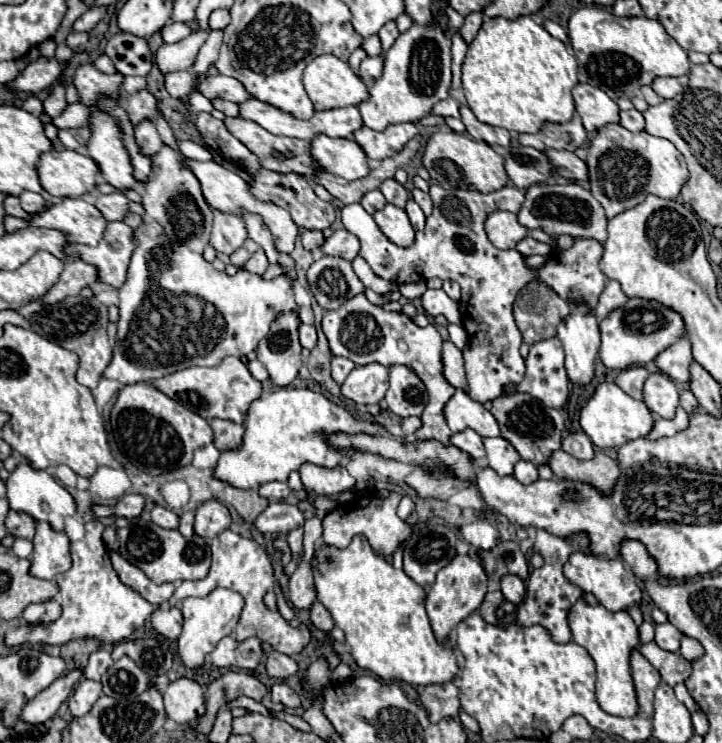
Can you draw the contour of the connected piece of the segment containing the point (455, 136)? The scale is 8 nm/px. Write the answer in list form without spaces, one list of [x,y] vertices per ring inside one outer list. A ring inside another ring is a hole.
[[[433,133],[427,141],[423,153],[423,165],[431,175],[433,185],[441,185],[445,189],[473,189],[479,193],[491,193],[507,183],[507,173],[503,167],[503,157],[495,153],[487,143],[473,141],[459,133]]]

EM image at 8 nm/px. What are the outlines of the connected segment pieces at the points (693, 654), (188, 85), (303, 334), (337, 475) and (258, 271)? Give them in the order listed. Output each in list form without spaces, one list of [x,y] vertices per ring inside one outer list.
[[[683,635],[683,641],[681,641],[681,651],[679,651],[687,661],[695,661],[699,657],[703,657],[703,645],[699,641],[695,641],[693,637],[687,637]]]
[[[177,71],[177,73],[169,73],[165,75],[165,87],[171,93],[171,97],[185,97],[191,93],[193,89],[193,75],[189,71]]]
[[[301,325],[299,327],[299,339],[305,349],[313,349],[317,345],[317,331],[313,325]]]
[[[305,463],[299,469],[303,487],[319,497],[333,497],[337,493],[343,493],[351,487],[355,487],[355,479],[347,473],[345,467],[327,469],[313,463]]]
[[[261,249],[255,251],[255,253],[251,255],[251,259],[245,263],[245,269],[247,269],[249,273],[255,273],[255,275],[263,275],[267,267],[269,267],[269,263],[267,263],[267,257],[265,257],[265,253],[263,253]]]

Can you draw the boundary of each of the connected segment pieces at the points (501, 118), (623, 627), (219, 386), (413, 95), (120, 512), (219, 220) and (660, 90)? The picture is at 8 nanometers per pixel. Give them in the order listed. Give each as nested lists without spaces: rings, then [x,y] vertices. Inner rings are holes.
[[[521,15],[517,19],[491,17],[485,19],[477,37],[469,43],[469,51],[463,63],[463,91],[465,99],[481,123],[503,127],[515,133],[537,133],[545,121],[567,123],[575,115],[575,103],[571,89],[577,85],[577,59],[569,47],[551,37],[543,25]]]
[[[585,593],[569,611],[569,627],[573,631],[573,641],[587,649],[591,659],[595,661],[597,703],[609,715],[619,717],[635,717],[639,713],[637,695],[631,679],[629,655],[639,643],[637,625],[629,617],[627,611],[607,611],[591,593]]]
[[[225,357],[217,367],[187,367],[167,377],[153,381],[159,391],[179,401],[183,407],[201,415],[203,419],[225,419],[243,423],[249,405],[261,395],[261,383],[249,373],[239,357]]]
[[[447,7],[447,17],[449,17],[449,31],[441,31],[439,27],[421,27],[417,23],[411,25],[411,29],[395,41],[395,45],[385,53],[385,69],[381,79],[373,83],[373,89],[369,89],[369,99],[359,105],[363,123],[373,129],[373,131],[383,131],[389,125],[395,123],[409,123],[423,119],[425,115],[431,113],[433,105],[449,97],[451,89],[451,31],[459,29],[463,25],[463,15],[459,15],[455,9]]]
[[[127,493],[123,495],[115,507],[103,507],[103,505],[95,505],[93,513],[97,517],[107,517],[107,515],[115,515],[115,517],[127,517],[127,519],[135,519],[141,517],[145,509],[145,497],[139,493]]]
[[[213,211],[213,235],[211,235],[211,245],[215,251],[221,251],[225,255],[235,253],[247,239],[247,229],[245,221],[237,215],[227,215],[221,211]]]
[[[683,75],[683,77],[657,77],[651,87],[653,87],[653,91],[655,91],[659,97],[671,99],[671,97],[675,97],[677,93],[681,93],[683,87],[687,87],[687,81],[689,81],[687,75]]]

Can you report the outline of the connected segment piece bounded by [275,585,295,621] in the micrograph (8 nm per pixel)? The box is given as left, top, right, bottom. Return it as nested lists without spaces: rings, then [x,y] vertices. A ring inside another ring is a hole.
[[[275,585],[275,595],[277,595],[277,609],[284,619],[287,621],[292,620],[295,617],[295,611],[283,597],[283,591],[279,585]]]

